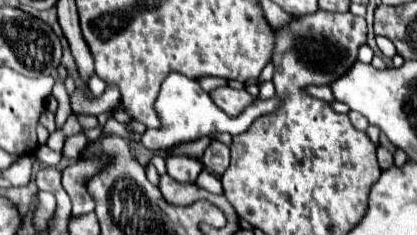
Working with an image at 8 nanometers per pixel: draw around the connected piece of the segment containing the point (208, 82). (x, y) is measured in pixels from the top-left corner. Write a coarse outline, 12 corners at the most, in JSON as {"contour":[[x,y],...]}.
{"contour":[[200,77],[198,83],[204,91],[224,87],[226,79]]}

